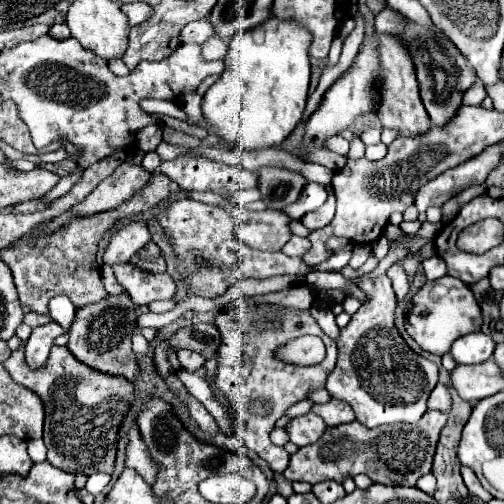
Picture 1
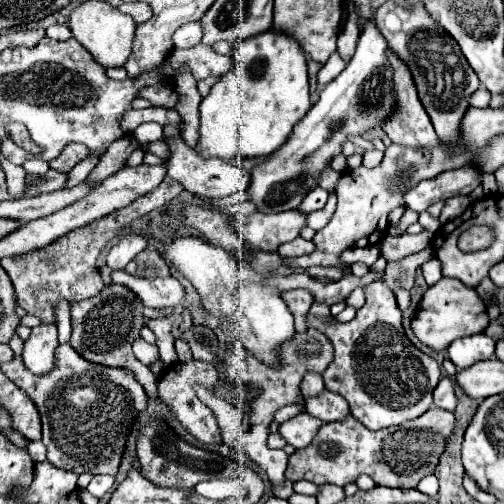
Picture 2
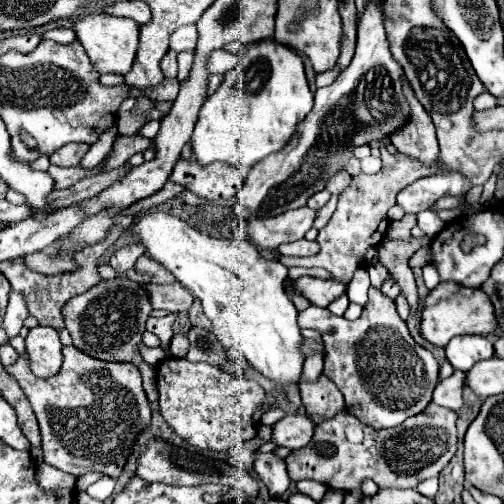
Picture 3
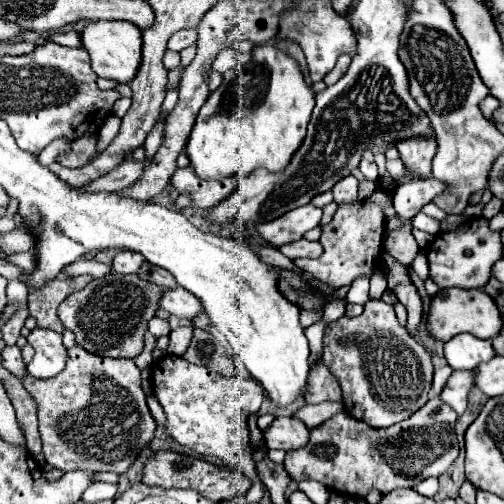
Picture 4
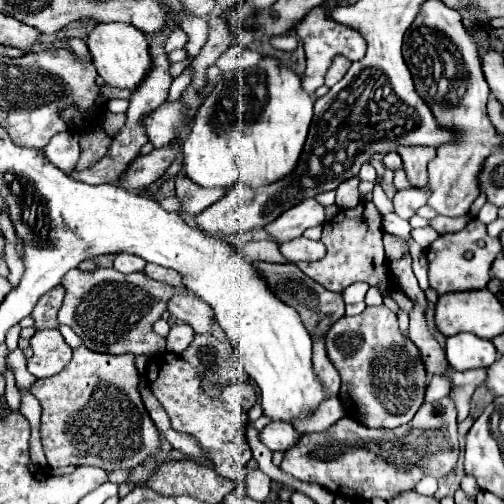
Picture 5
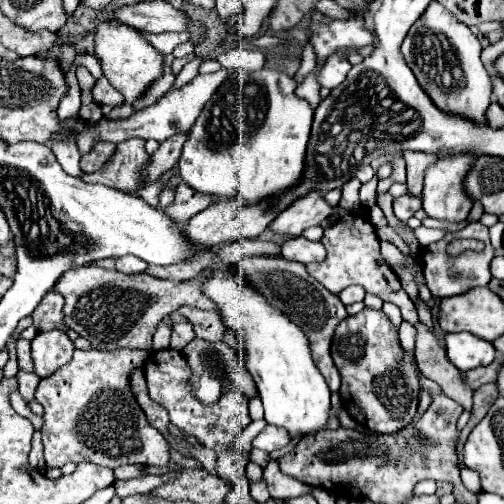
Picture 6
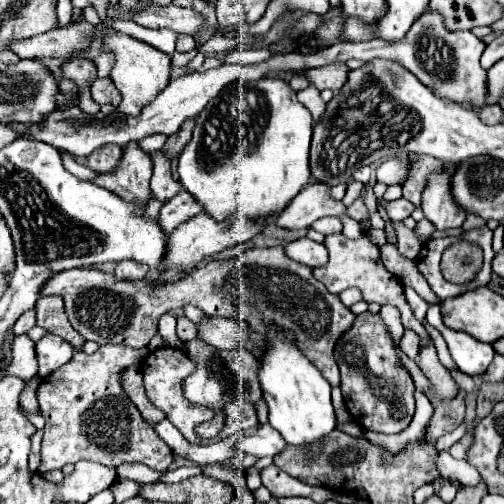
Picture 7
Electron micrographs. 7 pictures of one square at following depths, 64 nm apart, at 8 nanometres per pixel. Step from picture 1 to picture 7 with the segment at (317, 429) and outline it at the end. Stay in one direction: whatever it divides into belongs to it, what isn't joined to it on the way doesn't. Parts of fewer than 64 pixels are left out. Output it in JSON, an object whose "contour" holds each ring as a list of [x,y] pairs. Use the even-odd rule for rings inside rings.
{"contour":[[[264,424],[252,436],[244,436],[242,440],[238,440],[236,452],[238,458],[248,454],[256,458],[272,458],[278,452],[282,452],[284,446],[286,446],[284,438],[270,424]]]}

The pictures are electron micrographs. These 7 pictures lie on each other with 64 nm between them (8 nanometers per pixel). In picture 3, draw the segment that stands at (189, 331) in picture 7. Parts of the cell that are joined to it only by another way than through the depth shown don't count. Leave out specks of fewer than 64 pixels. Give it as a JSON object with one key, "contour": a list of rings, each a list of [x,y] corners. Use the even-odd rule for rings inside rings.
{"contour":[[[178,332],[172,336],[172,342],[170,342],[170,354],[174,358],[184,358],[188,352],[188,336],[184,332]]]}

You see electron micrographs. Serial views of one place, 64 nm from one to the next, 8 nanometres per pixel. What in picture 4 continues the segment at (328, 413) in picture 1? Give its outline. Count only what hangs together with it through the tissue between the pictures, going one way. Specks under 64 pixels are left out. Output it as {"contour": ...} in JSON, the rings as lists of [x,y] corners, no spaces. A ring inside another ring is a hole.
{"contour":[[[318,360],[312,370],[312,392],[308,392],[308,404],[320,404],[326,400],[342,400],[340,396],[340,384],[338,378],[330,372],[330,368],[324,364],[324,360]]]}

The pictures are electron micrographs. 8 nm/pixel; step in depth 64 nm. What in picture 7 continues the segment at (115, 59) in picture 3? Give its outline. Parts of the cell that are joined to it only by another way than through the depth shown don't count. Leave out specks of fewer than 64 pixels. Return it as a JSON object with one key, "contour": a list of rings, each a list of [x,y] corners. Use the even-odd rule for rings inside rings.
{"contour":[[[110,32],[106,34],[106,50],[116,54],[114,68],[110,70],[110,78],[124,96],[124,100],[118,106],[118,112],[128,114],[128,116],[138,116],[144,106],[148,106],[170,82],[170,56],[152,48],[150,44],[138,42],[126,34],[120,32]]]}

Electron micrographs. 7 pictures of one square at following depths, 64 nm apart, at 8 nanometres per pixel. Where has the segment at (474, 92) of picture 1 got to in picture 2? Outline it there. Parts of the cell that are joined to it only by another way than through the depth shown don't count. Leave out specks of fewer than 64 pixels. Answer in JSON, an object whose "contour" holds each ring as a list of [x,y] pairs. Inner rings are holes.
{"contour":[[[480,86],[480,90],[470,98],[470,106],[474,106],[474,108],[488,108],[490,106],[490,92],[484,86]]]}

